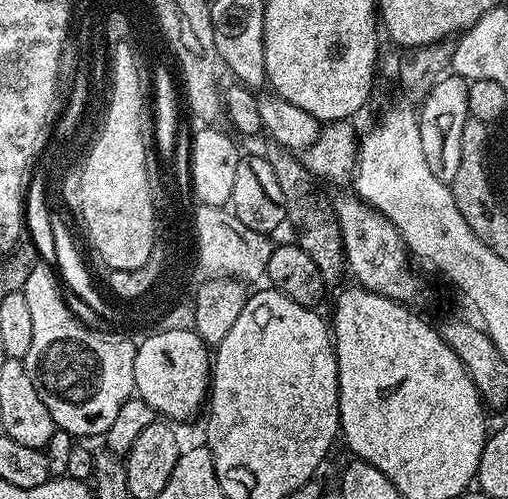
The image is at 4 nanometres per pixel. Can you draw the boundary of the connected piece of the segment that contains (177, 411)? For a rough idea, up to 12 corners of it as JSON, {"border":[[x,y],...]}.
{"border":[[195,331],[136,343],[135,394],[168,421],[210,395],[213,360]]}

